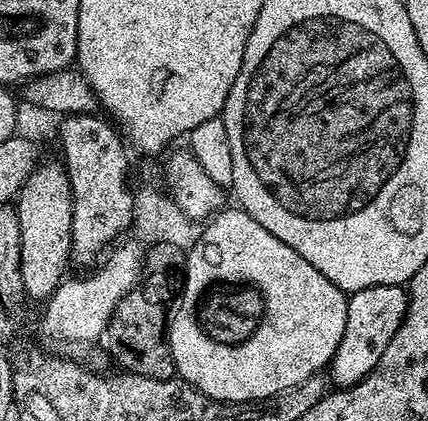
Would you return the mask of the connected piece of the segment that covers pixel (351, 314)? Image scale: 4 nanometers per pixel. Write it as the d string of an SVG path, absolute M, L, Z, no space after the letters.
M376 285L368 289L353 292L347 298L348 322L344 324L344 337L340 337L340 345L333 359L328 364L329 378L334 378L333 386L341 389L358 383L384 357L384 349L388 349L388 341L396 337L396 329L406 316L410 296L405 286Z

